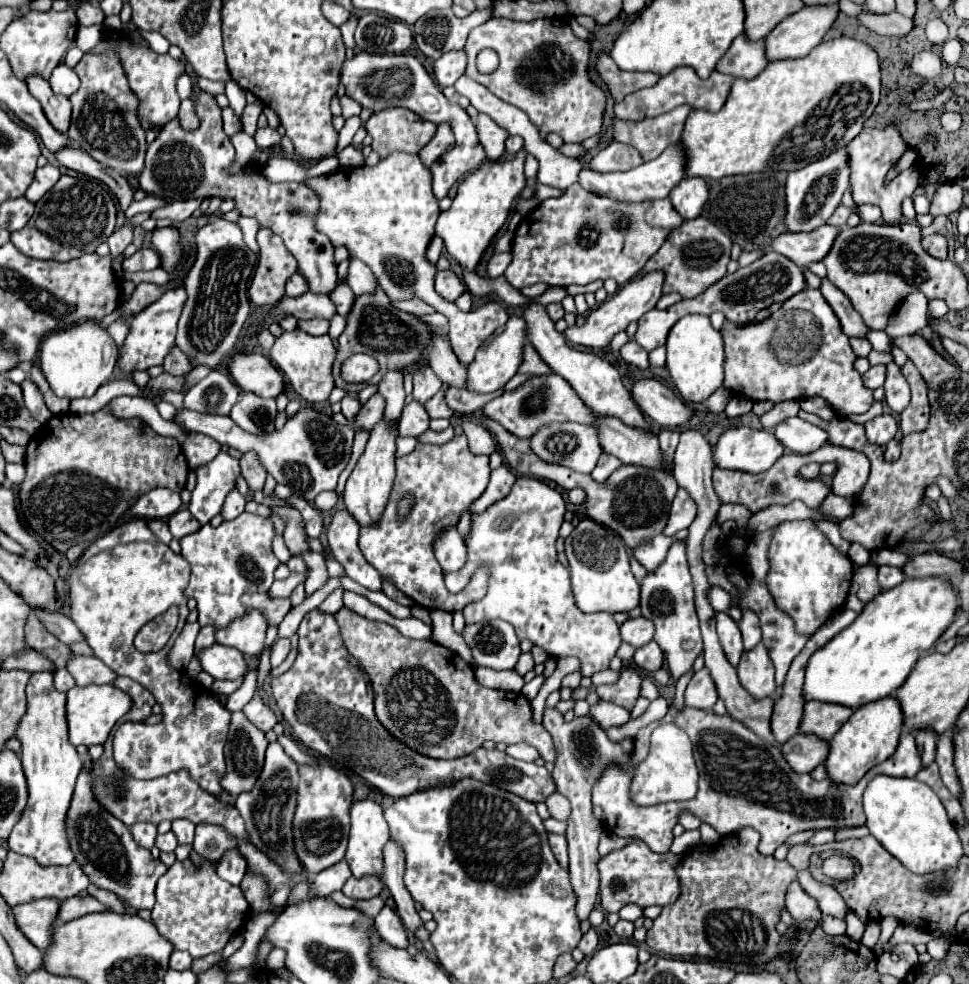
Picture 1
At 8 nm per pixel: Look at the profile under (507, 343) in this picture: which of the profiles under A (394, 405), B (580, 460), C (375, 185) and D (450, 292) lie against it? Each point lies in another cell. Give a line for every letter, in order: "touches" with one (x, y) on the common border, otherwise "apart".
A: apart
B: apart
C: touches (487, 338)
D: apart

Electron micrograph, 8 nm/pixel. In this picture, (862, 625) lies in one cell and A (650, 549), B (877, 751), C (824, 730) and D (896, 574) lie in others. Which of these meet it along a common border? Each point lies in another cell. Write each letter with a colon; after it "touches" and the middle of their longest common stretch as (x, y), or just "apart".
A: apart
B: touches (874, 700)
C: touches (830, 703)
D: touches (893, 586)

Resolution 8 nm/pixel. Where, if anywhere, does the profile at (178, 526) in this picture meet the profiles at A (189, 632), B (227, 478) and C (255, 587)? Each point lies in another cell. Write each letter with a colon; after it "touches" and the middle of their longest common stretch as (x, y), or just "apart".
A: apart
B: touches (194, 516)
C: touches (192, 533)

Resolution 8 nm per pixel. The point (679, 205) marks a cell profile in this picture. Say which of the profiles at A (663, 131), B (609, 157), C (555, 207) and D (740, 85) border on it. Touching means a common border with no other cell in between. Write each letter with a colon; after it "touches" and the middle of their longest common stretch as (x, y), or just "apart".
A: apart
B: apart
C: touches (674, 209)
D: touches (696, 178)

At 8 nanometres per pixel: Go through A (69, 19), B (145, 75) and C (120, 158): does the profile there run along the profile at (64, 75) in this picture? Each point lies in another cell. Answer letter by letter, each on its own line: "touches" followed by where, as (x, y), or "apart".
A: touches (54, 68)
B: apart
C: touches (79, 82)

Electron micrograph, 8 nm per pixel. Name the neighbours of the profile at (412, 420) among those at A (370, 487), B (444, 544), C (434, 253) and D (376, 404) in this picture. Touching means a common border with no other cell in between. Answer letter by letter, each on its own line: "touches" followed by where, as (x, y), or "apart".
A: touches (397, 428)
B: apart
C: apart
D: apart

